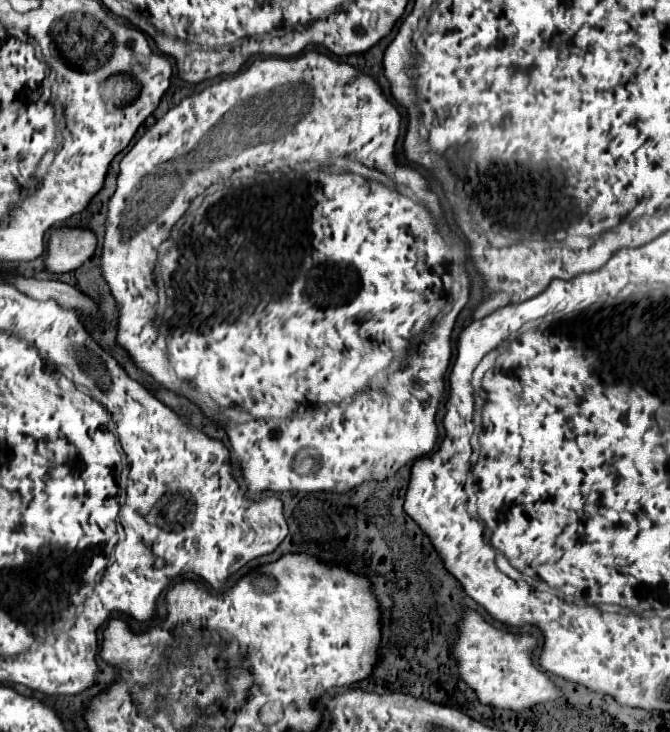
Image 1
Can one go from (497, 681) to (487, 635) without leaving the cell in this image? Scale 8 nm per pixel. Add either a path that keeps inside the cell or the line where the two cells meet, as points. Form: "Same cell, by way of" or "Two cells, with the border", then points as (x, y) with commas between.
Same cell, by way of (488, 669)

